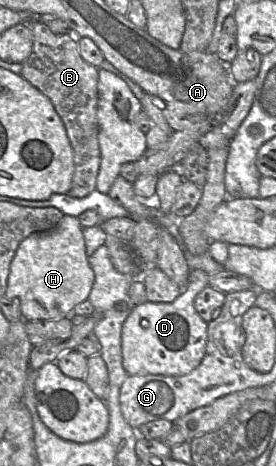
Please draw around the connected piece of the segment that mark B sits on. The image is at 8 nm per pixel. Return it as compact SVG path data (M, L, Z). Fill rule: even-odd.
M28 18L23 23L33 34L33 48L22 63L20 74L45 94L62 119L73 149L74 173L68 195L82 198L96 189L101 163L98 141L98 69L80 55L73 34L55 34L41 18Z

